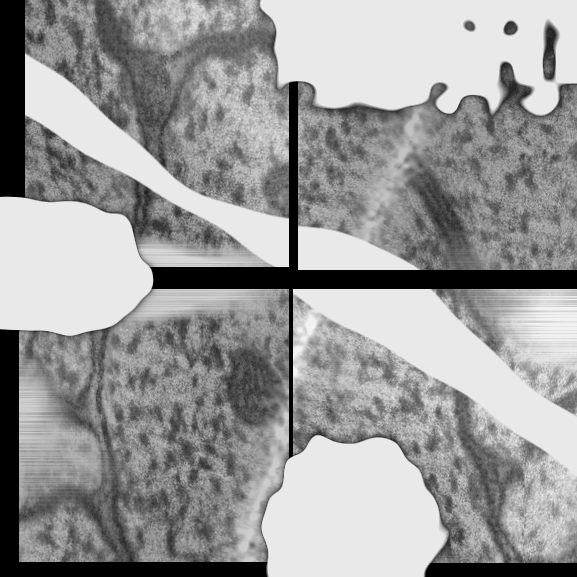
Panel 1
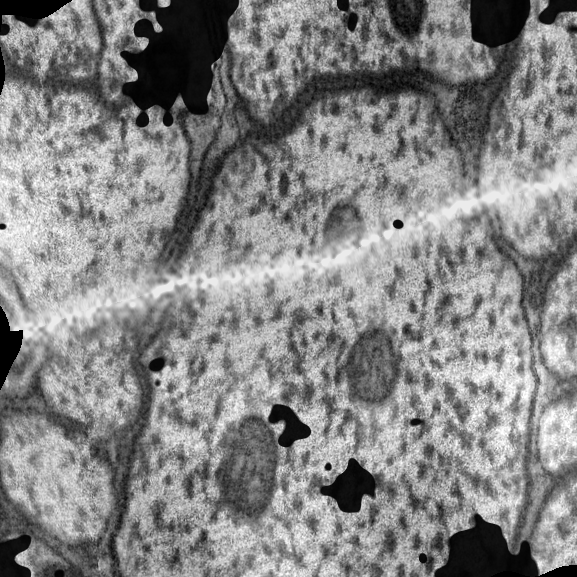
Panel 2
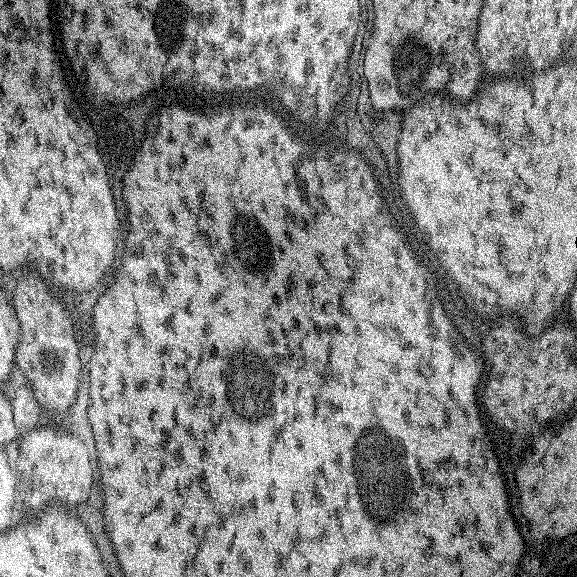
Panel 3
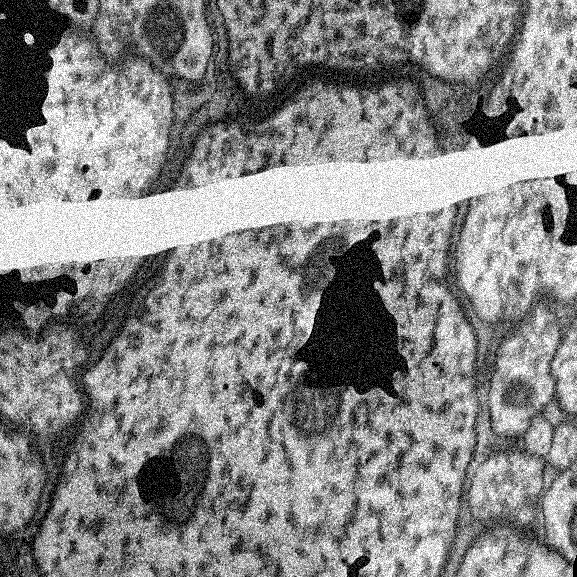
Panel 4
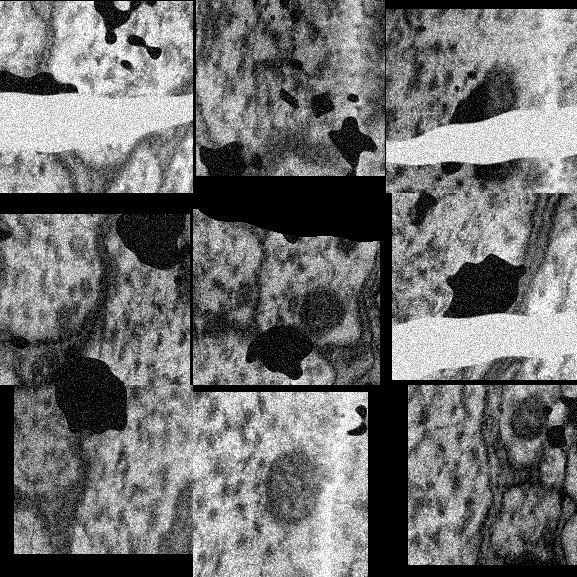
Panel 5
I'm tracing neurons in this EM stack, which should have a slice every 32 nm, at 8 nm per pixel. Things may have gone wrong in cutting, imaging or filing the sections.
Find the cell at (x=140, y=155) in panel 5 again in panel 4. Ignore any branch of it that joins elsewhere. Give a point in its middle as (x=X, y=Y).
(x=522, y=386)

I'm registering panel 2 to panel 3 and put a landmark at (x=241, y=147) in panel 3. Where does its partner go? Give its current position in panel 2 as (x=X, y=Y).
(x=342, y=133)

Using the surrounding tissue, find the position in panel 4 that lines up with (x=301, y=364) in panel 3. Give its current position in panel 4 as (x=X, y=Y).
(x=266, y=378)

